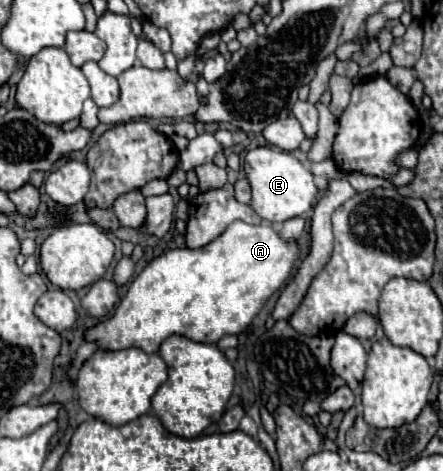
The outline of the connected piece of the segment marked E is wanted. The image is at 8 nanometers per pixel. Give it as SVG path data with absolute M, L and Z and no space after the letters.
M264 146L250 150L244 158L244 172L252 186L252 208L262 220L272 224L282 224L290 218L302 216L312 208L318 194L312 172L294 154L280 148Z

